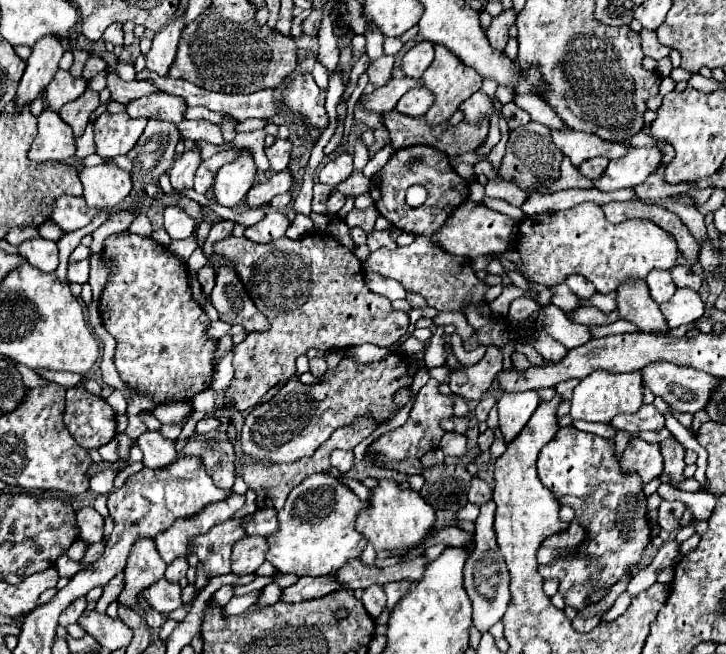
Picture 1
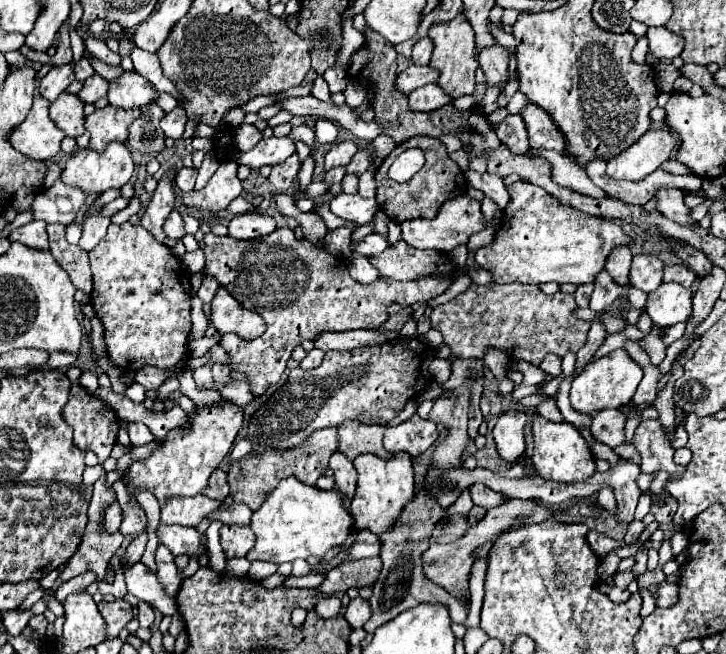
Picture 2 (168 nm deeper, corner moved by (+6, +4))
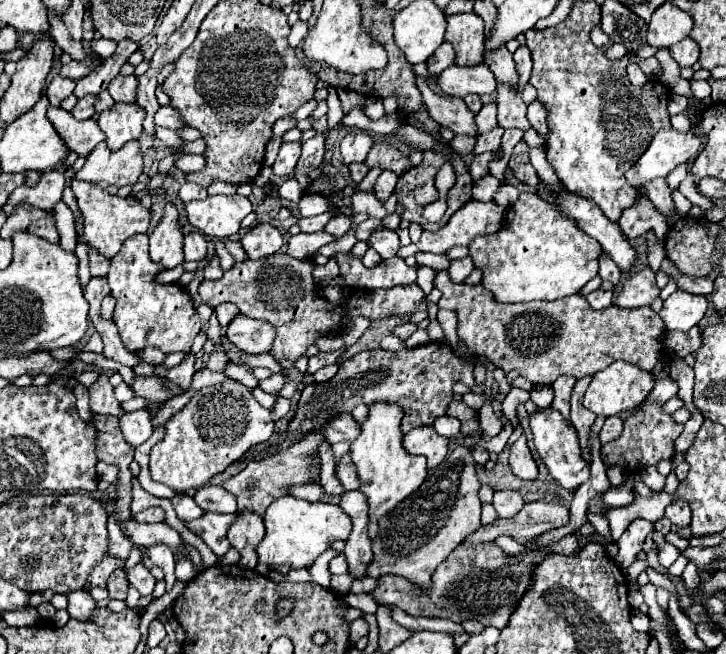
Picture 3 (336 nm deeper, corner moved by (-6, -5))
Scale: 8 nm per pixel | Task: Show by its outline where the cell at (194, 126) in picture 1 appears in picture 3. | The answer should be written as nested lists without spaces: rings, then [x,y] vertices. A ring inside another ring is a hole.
[[[162,106],[160,112],[156,112],[156,118],[154,118],[156,126],[164,126],[164,128],[170,128],[170,130],[178,130],[184,126],[180,114],[176,114],[172,108],[166,108]]]

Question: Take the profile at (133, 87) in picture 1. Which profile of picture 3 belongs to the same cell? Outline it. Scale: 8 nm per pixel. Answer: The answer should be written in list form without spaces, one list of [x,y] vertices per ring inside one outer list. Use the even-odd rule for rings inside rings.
[[[84,96],[76,102],[76,106],[70,110],[70,114],[76,120],[88,120],[94,114],[94,96]]]

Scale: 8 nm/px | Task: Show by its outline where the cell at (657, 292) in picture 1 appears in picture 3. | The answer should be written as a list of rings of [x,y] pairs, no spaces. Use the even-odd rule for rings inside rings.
[[[646,266],[644,270],[630,274],[624,284],[620,294],[616,296],[614,304],[620,308],[640,308],[640,306],[650,306],[652,300],[660,294],[660,288],[656,286],[656,276],[654,272]]]

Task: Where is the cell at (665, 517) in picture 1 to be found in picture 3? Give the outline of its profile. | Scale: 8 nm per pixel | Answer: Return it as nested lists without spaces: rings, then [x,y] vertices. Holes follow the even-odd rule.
[[[678,498],[676,502],[672,502],[668,508],[666,508],[666,518],[670,518],[670,522],[678,528],[686,528],[690,526],[690,520],[692,520],[692,512],[690,512],[690,506],[686,500]]]

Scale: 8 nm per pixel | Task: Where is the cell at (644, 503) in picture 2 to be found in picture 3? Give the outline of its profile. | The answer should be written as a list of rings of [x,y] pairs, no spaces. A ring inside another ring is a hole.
[[[653,531],[653,540],[659,548],[658,560],[659,563],[668,569],[678,558],[680,551],[670,543],[666,543],[663,534]]]

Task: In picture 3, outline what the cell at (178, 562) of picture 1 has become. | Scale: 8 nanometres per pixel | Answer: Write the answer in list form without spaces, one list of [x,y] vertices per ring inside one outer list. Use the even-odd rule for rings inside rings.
[[[148,546],[146,554],[156,566],[160,566],[164,570],[164,574],[166,574],[166,578],[164,578],[166,580],[166,590],[170,592],[174,582],[176,582],[176,578],[174,578],[174,564],[176,562],[174,562],[172,550],[168,546]]]

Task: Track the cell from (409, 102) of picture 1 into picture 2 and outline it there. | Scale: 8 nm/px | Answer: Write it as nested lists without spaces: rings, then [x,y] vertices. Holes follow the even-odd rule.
[[[434,83],[415,89],[408,95],[410,109],[417,112],[434,111],[434,109],[440,109],[442,105],[446,105],[450,101],[452,99]]]

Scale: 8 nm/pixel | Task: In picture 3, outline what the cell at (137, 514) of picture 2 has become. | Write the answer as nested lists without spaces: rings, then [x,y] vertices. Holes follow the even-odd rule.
[[[148,508],[148,510],[142,510],[138,514],[134,514],[136,522],[164,522],[164,510],[162,508]]]

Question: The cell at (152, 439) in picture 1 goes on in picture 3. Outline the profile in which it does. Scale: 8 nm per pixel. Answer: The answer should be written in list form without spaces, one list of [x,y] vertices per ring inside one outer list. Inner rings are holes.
[[[136,410],[136,412],[128,412],[124,414],[124,418],[118,418],[120,420],[120,430],[124,434],[124,438],[136,448],[140,444],[144,444],[154,428],[152,428],[152,422],[150,422],[150,414],[146,410]]]

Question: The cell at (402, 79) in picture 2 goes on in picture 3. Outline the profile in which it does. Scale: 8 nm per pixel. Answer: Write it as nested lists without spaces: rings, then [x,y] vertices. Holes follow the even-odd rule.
[[[482,62],[476,66],[450,66],[446,68],[438,82],[440,90],[448,96],[464,98],[468,94],[492,94],[496,90],[496,78],[492,78],[490,68]]]

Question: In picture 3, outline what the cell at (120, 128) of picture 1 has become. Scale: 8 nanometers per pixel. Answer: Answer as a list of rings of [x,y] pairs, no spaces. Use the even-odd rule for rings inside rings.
[[[136,102],[132,104],[114,104],[112,108],[104,110],[98,118],[100,130],[106,134],[106,144],[110,150],[120,150],[130,140],[138,140],[142,134],[144,122],[144,108]]]

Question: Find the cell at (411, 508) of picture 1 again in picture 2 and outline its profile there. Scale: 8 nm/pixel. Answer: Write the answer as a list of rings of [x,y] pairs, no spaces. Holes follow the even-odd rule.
[[[364,453],[354,459],[354,467],[358,471],[358,487],[350,503],[350,513],[354,517],[354,527],[358,531],[368,529],[376,535],[392,529],[394,521],[398,521],[404,505],[414,497],[414,469],[408,453],[396,453],[394,459],[384,461],[376,455]]]

